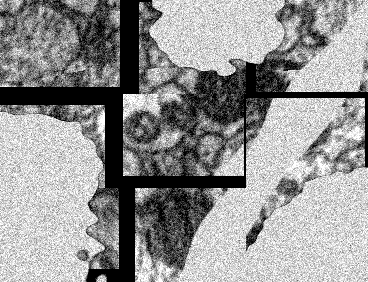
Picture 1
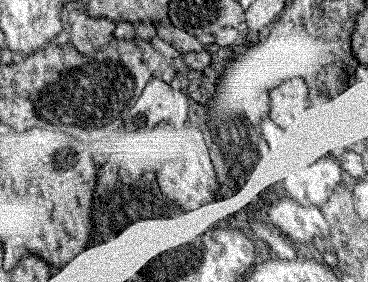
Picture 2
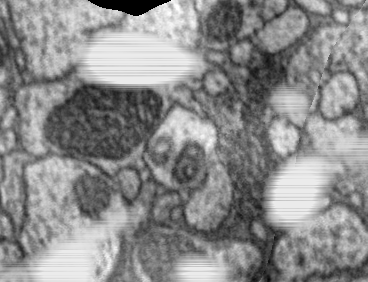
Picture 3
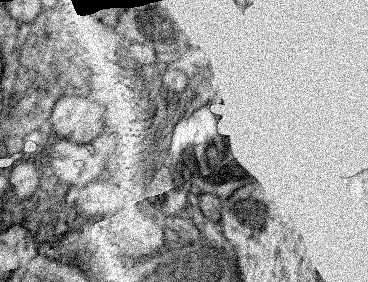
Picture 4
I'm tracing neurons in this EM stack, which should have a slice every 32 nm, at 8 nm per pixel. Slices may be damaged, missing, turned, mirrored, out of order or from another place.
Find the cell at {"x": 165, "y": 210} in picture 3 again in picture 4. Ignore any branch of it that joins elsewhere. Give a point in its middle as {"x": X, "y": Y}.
{"x": 183, "y": 227}

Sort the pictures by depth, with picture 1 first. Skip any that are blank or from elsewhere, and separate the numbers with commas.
1, 2, 4, 3

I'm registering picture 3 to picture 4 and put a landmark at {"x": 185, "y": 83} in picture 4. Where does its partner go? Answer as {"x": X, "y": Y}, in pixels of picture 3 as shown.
{"x": 206, "y": 86}

